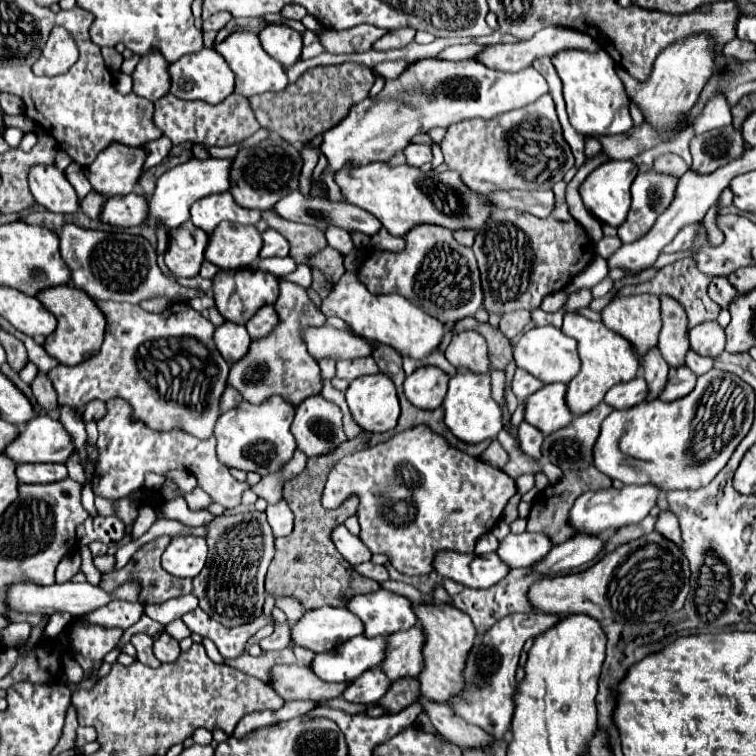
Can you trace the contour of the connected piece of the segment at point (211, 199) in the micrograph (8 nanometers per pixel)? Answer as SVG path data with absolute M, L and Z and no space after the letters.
M231 193L203 197L201 201L197 201L191 207L193 225L203 229L207 235L211 235L221 221L231 221L231 223L241 223L241 225L257 225L259 219L261 219L259 211L239 207L233 201Z

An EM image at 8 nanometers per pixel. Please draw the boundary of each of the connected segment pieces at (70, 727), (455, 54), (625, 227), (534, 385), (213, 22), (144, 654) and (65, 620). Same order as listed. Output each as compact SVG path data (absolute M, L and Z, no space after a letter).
M71 703L71 705L69 705L69 709L67 709L67 721L65 721L65 727L63 727L63 737L61 737L61 741L57 743L55 753L63 753L63 751L67 751L67 749L73 749L73 747L75 747L77 727L79 727L77 711L73 709L73 703Z
M469 43L469 45L453 45L453 47L447 47L439 57L441 59L473 59L479 49L483 49L483 47L481 45L475 45L475 43Z
M645 171L639 173L631 185L631 211L625 223L619 227L619 237L623 243L633 243L643 237L657 217L669 207L677 189L675 177L665 177L663 173Z
M523 369L515 371L513 377L513 391L517 397L529 397L533 395L537 389L541 389L541 381L537 381L537 377L533 377L531 373L525 373Z
M215 13L213 17L209 17L205 23L203 23L203 31L221 31L233 17L229 17L229 13Z
M137 633L131 637L131 643L137 649L137 659L149 667L159 667L161 663L155 659L153 655L153 637L145 635L145 633Z
M65 612L51 615L44 631L45 638L56 638L71 623L72 619L73 617Z

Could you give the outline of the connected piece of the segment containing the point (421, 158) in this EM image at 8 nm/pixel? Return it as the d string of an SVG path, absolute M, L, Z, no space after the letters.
M411 143L405 149L405 155L407 155L407 163L413 165L413 167L421 167L423 163L429 163L433 159L431 147L429 145L421 145L421 143Z

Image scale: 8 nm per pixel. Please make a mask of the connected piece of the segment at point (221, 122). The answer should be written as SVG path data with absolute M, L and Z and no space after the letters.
M167 93L165 97L161 97L161 101L155 101L153 123L163 131L165 137L171 139L173 145L181 145L189 141L189 143L203 143L209 147L211 145L227 147L227 145L241 143L243 139L251 137L259 129L259 123L249 105L249 99L237 93L229 95L225 101L217 105L209 105L205 101L181 101L179 97L173 97L171 93Z

